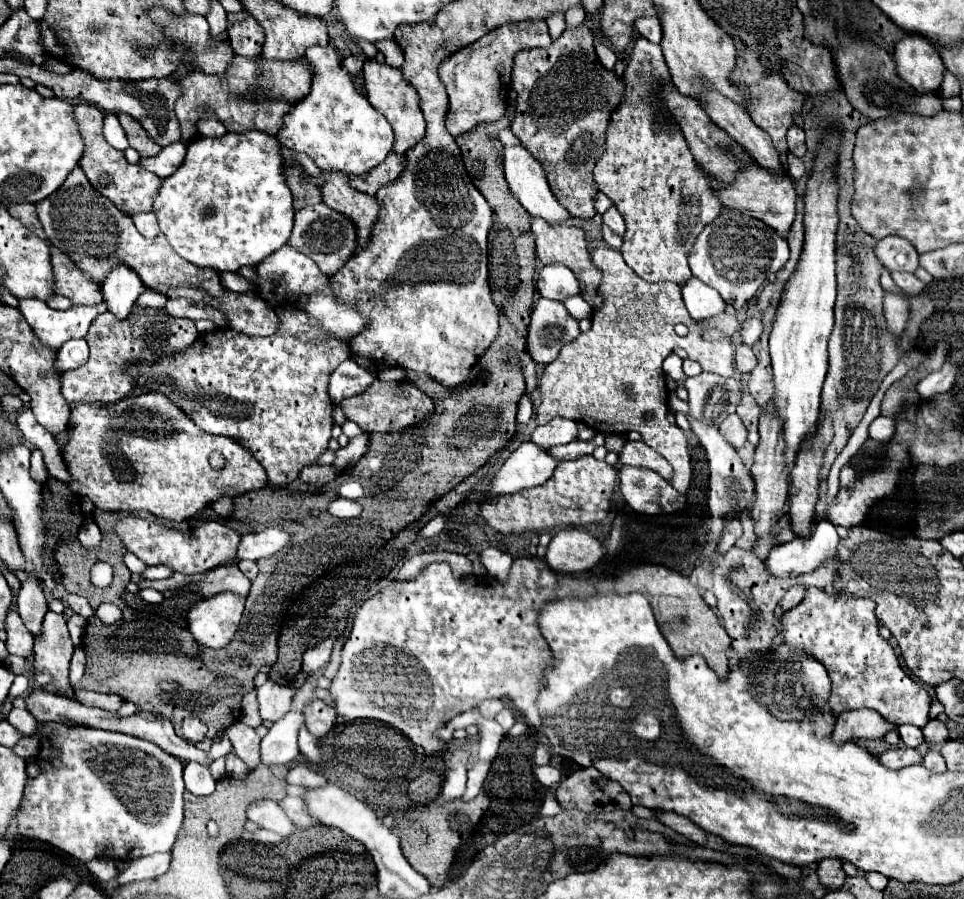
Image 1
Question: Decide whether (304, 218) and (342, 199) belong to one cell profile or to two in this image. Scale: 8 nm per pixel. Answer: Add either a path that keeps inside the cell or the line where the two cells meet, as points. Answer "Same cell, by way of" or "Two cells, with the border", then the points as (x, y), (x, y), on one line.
Two cells, with the border (322, 202), (331, 209), (350, 217), (350, 220), (355, 222), (355, 225), (358, 227), (358, 250)

